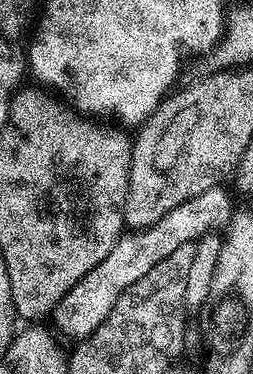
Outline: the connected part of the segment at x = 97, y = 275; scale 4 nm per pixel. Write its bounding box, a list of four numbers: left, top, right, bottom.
[52,185,232,341]

